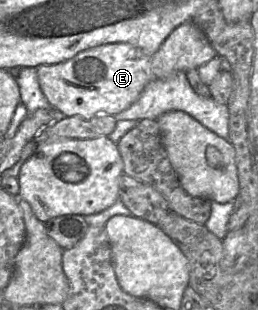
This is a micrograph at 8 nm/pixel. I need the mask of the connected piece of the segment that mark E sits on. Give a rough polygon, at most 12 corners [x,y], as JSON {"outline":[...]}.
{"outline":[[192,21],[147,56],[96,46],[36,67],[59,116],[131,106],[153,79],[217,56]]}

